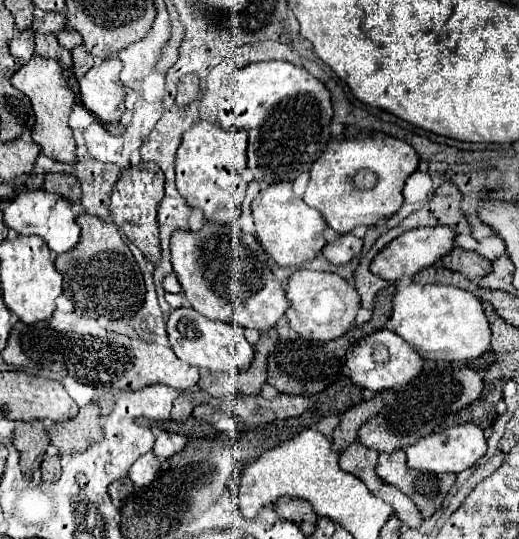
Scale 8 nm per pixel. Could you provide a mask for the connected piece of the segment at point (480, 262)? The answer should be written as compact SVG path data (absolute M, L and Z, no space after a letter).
M456 247L452 253L448 253L442 259L444 267L462 273L464 277L468 277L470 281L476 277L484 277L492 271L492 263L488 259L484 259L482 255L474 253L474 251L466 251L462 247Z

